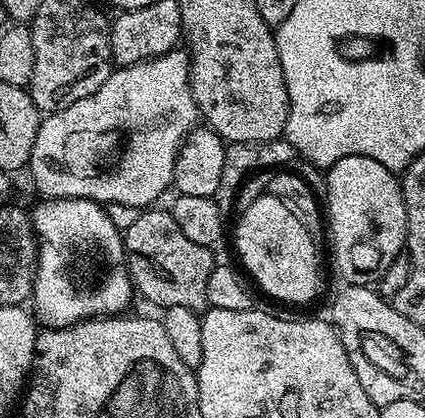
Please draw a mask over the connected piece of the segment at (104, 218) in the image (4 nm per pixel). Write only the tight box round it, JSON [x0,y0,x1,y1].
[32,198,136,328]

